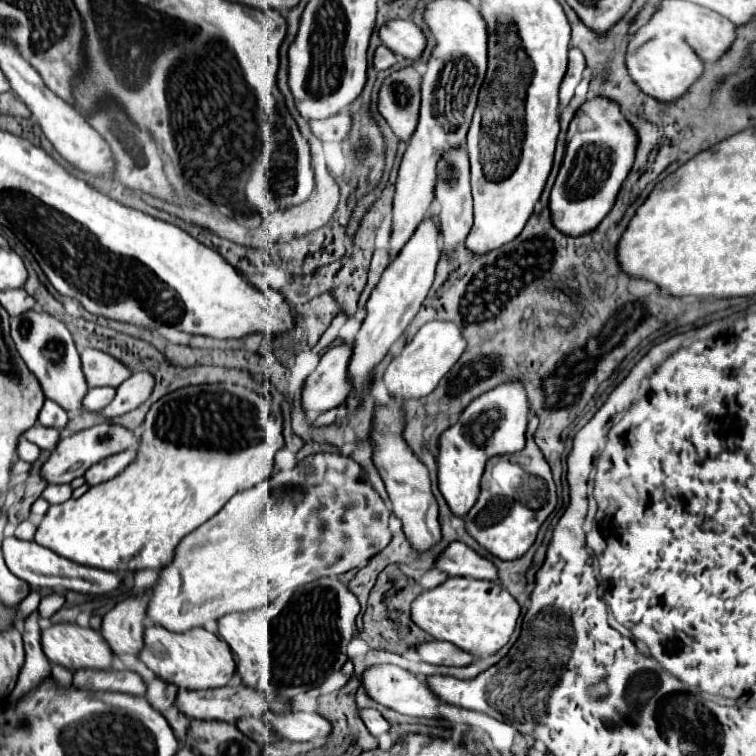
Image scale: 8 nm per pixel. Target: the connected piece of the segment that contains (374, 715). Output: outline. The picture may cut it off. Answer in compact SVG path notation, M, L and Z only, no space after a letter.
M363 709L359 711L359 715L363 717L363 723L369 727L369 733L375 737L389 729L389 723L383 719L383 715L377 709Z

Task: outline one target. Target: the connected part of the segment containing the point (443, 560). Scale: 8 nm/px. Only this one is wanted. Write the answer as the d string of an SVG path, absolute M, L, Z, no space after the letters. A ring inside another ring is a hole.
M451 543L437 559L437 569L449 573L451 577L461 575L461 577L473 577L473 579L489 579L499 583L497 577L497 567L481 557L479 553L475 553L471 547L467 547L465 543Z

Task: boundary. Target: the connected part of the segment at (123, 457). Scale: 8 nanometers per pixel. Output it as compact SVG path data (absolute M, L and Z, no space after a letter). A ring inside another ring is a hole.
M123 451L123 453L111 455L95 465L91 465L91 469L87 469L87 473L85 473L85 481L89 485L99 485L103 481L109 481L115 475L119 475L133 459L135 459L135 451Z

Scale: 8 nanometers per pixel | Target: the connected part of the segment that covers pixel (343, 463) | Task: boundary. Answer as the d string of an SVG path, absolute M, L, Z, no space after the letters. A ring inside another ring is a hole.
M319 453L319 455L309 455L307 461L301 461L295 469L291 471L279 471L279 473L273 473L271 479L259 483L257 487L253 489L247 489L243 493L237 493L233 495L225 507L215 515L211 517L209 521L205 521L199 529L195 529L193 533L189 533L177 547L177 553L175 553L175 559L169 567L163 569L161 573L161 579L159 583L155 585L155 589L149 591L149 607L147 607L147 623L149 625L161 625L169 631L175 631L175 633L183 633L183 631L189 631L193 627L203 627L207 621L211 619L221 619L223 615L227 613L233 613L233 611L249 611L249 609L257 609L257 607L263 607L267 605L269 601L273 601L277 595L281 595L283 591L287 589L297 589L305 583L311 583L319 577L335 577L335 575L341 575L349 569L361 569L367 565L367 561L371 557L375 557L381 549L387 547L387 543L391 541L391 531L389 531L389 507L385 505L385 501L379 497L379 493L375 493L375 489L369 485L367 477L365 477L365 469L355 463L355 459L347 457L347 455L341 455L341 453Z

